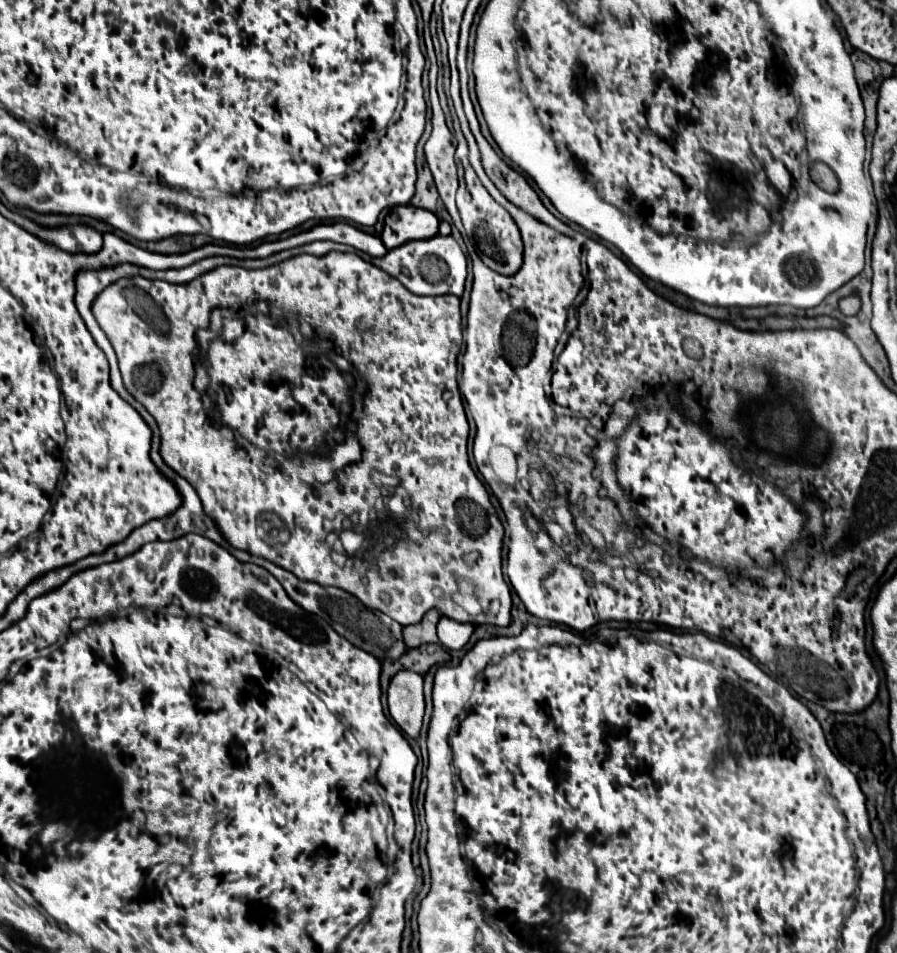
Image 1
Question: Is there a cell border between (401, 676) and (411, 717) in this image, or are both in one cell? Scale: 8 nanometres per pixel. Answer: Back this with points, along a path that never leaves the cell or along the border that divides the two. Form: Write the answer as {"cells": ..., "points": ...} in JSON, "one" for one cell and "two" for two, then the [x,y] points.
{"cells":"one","points":[[416,694],[413,715]]}

